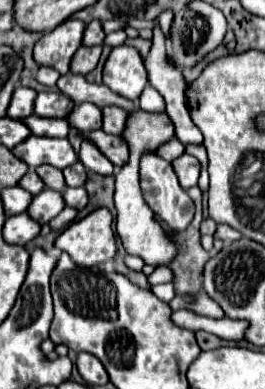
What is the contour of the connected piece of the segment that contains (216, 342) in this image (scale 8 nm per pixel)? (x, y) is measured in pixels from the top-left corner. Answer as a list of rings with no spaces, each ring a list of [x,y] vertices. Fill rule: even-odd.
[[[196,331],[196,339],[198,339],[198,345],[200,345],[202,351],[216,349],[220,345],[248,345],[246,341],[222,341],[220,337],[216,337],[212,333],[206,333],[206,331]]]

